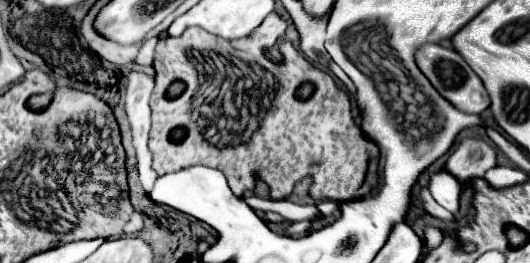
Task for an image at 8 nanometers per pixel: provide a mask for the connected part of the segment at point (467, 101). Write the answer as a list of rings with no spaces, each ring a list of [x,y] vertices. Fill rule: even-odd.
[[[425,44],[415,52],[415,64],[429,78],[433,88],[461,112],[481,114],[485,108],[489,108],[489,96],[481,78],[477,78],[471,66],[453,48],[443,48],[439,44]]]

